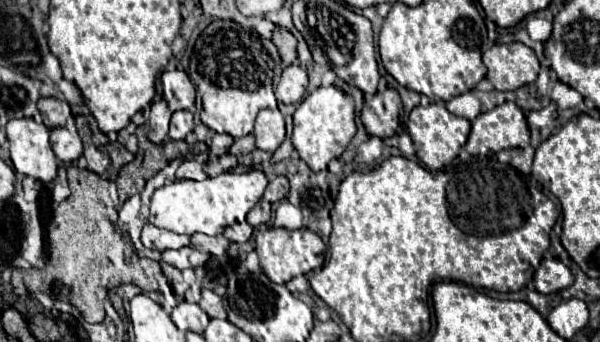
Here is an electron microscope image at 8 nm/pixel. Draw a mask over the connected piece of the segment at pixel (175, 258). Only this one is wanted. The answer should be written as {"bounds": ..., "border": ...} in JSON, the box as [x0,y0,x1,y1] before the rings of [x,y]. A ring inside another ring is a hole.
{"bounds":[162,247,190,270],"border":[[[182,247],[179,250],[166,250],[162,252],[162,260],[184,270],[184,268],[190,268],[190,262],[188,262],[188,256],[186,256],[186,247]]]}

